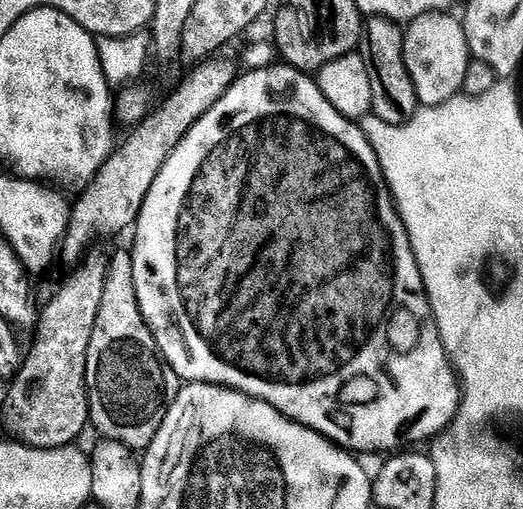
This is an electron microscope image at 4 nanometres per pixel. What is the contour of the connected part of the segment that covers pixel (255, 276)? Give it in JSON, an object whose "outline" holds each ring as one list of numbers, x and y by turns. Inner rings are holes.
{"outline":[[285,64,285,97,281,97,281,101,277,101,277,97,269,98,269,93,265,93,265,89,261,89,261,81,253,81,253,76,250,73,246,72,238,81,237,79,238,77,226,88,225,94,191,126,187,135,171,151,171,155,165,160,155,179,157,189,150,189,153,197,145,197,141,202,135,222,135,228,141,233,141,245,133,245,131,250,135,267,135,291,143,319,148,323,149,330,152,331,153,337,157,341,158,350,166,366,176,376,178,373,183,379,182,382,222,385,224,389,234,389,236,393,245,393,264,404,273,405,285,419,298,421,301,425,314,429,317,433,324,433,326,439,333,444,357,455,362,455,361,453,389,455,400,450,402,448,401,441,405,440,409,440,413,444,410,446,413,447,420,446,417,445,420,441,432,442,433,438,438,437,453,424,457,408,461,406,463,390,441,342,441,336,429,306,429,296,425,293,423,275,419,271,419,263,413,254,405,225,402,224,401,217,397,214,397,206,393,204,393,196,389,193,388,185,385,184,385,177,381,174,377,156,373,148,369,146,369,140,365,137,364,128,350,118,344,117,339,111,335,111,335,107,324,98,323,91,320,90,316,80,312,76,302,73,300,69,294,69,292,65],[255,119,257,119,257,145,247,147,247,171,245,171,245,179,243,179,241,191,239,191,237,205,231,213,237,213,241,209,257,209,257,195,259,195,257,259,251,263,251,267,247,271,237,273,233,277,231,287,223,285,223,291,193,291,193,293,233,293,233,297,229,299,231,303,229,303,229,313,225,319,225,325,211,337,197,339,193,335,193,329,189,329,187,319,181,313,183,311,181,303,173,301,177,297,171,295,175,289,173,245,177,242,173,221,177,217,181,199,195,197,195,185,197,185,199,177,203,175,207,163,213,159,213,155,221,153,233,139,243,137,239,127,247,125],[259,187,265,187,265,191,259,193]]}

